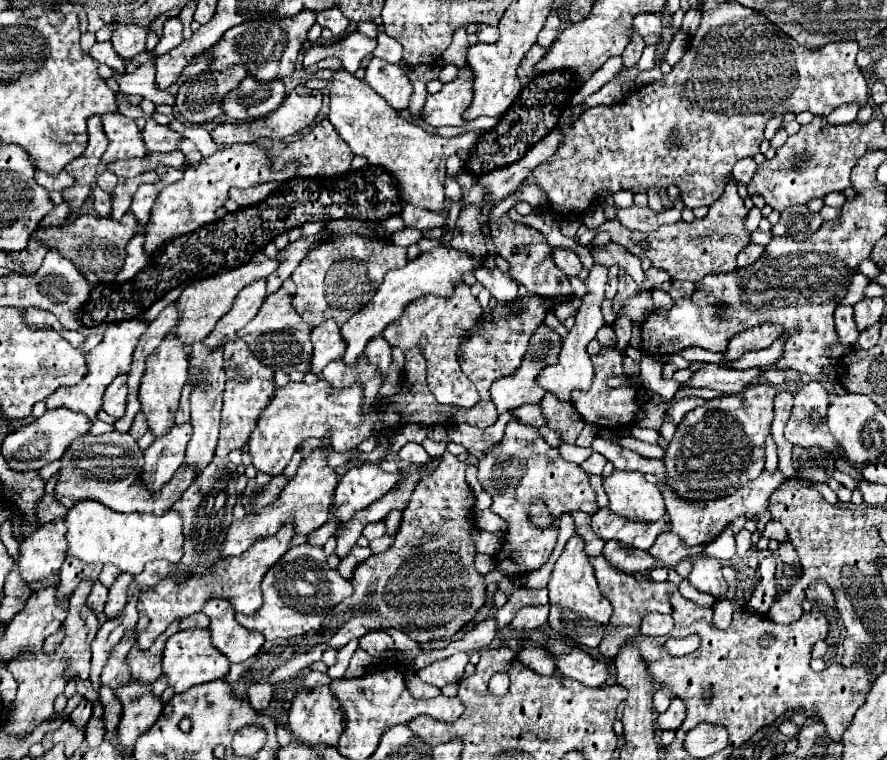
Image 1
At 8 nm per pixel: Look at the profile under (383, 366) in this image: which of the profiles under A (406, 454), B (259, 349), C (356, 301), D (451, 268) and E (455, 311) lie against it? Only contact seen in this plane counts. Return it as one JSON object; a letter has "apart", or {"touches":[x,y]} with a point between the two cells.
{"A":"apart","B":"apart","C":"apart","D":{"touches":[368,343]},"E":{"touches":[386,340]}}

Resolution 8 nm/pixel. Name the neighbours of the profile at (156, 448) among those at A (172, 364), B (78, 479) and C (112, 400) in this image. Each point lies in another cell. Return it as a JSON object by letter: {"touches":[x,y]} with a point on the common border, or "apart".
{"A":{"touches":[166,433]},"B":{"touches":[144,486]},"C":"apart"}

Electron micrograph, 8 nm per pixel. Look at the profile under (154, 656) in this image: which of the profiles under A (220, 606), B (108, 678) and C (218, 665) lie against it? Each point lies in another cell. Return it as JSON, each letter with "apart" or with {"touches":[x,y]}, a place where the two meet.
{"A":"apart","B":{"touches":[126,664]},"C":{"touches":[163,649]}}

